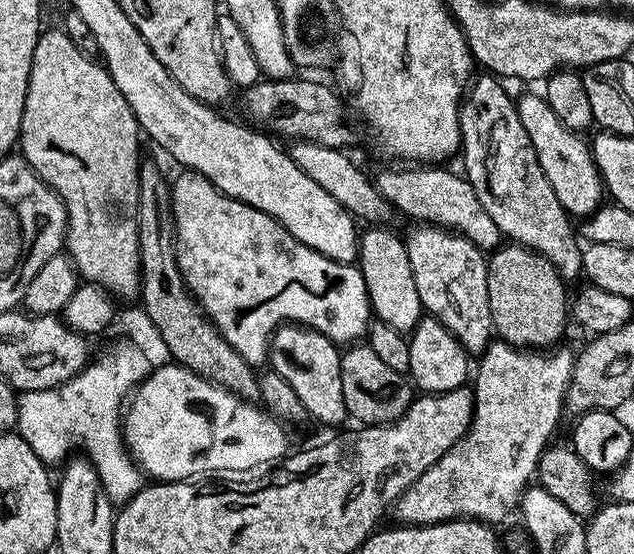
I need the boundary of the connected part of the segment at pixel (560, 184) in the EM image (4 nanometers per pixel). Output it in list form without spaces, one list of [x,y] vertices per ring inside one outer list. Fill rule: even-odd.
[[[541,93],[526,94],[516,102],[520,124],[524,124],[524,132],[528,132],[528,140],[532,140],[532,148],[536,148],[536,160],[540,160],[540,168],[544,168],[544,176],[548,176],[548,184],[552,184],[552,192],[556,192],[556,200],[571,216],[589,216],[603,205],[604,187],[602,177],[594,163],[591,147],[581,133],[564,128],[556,117],[556,112],[548,108],[545,97]]]

